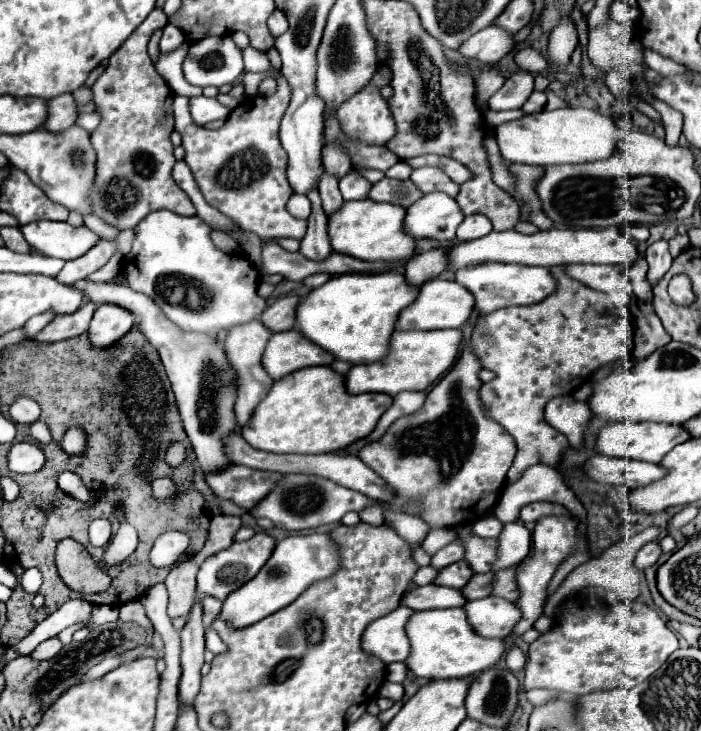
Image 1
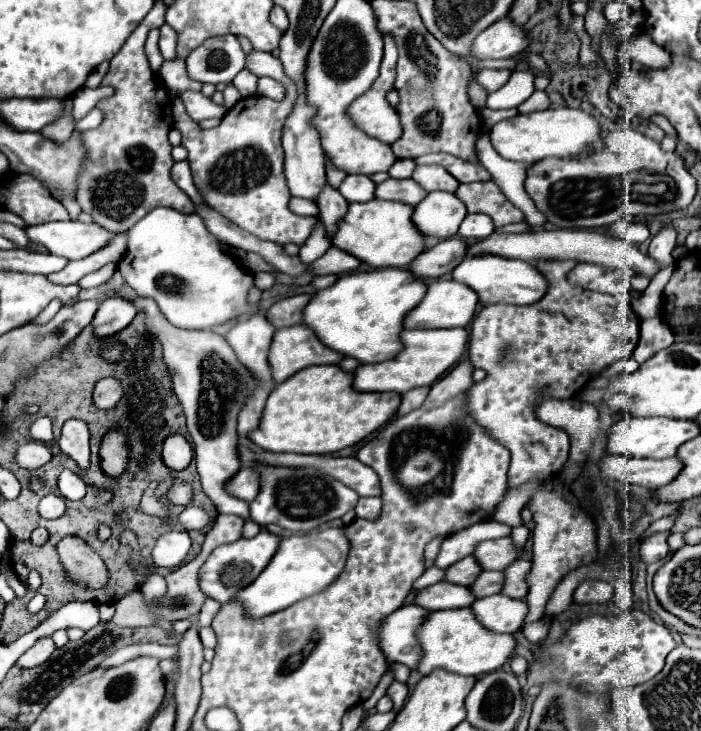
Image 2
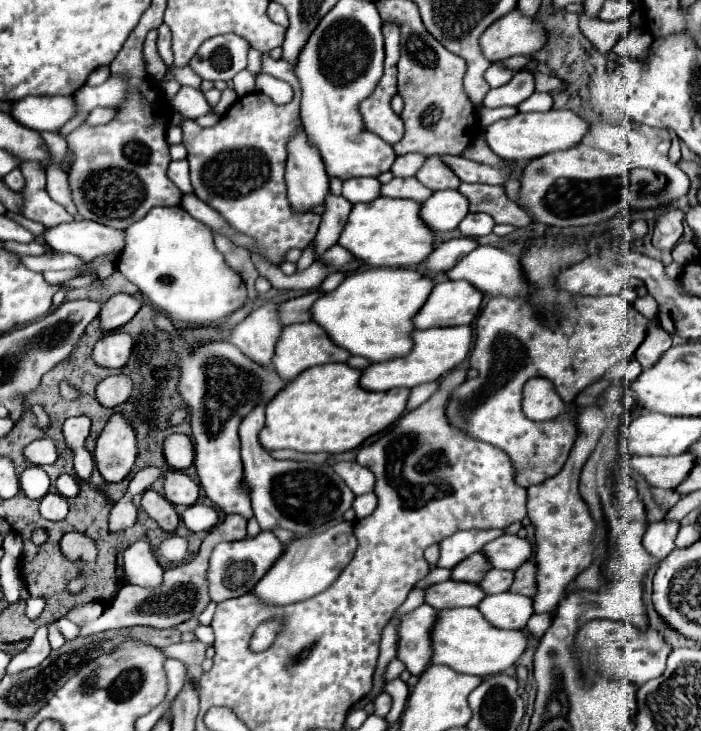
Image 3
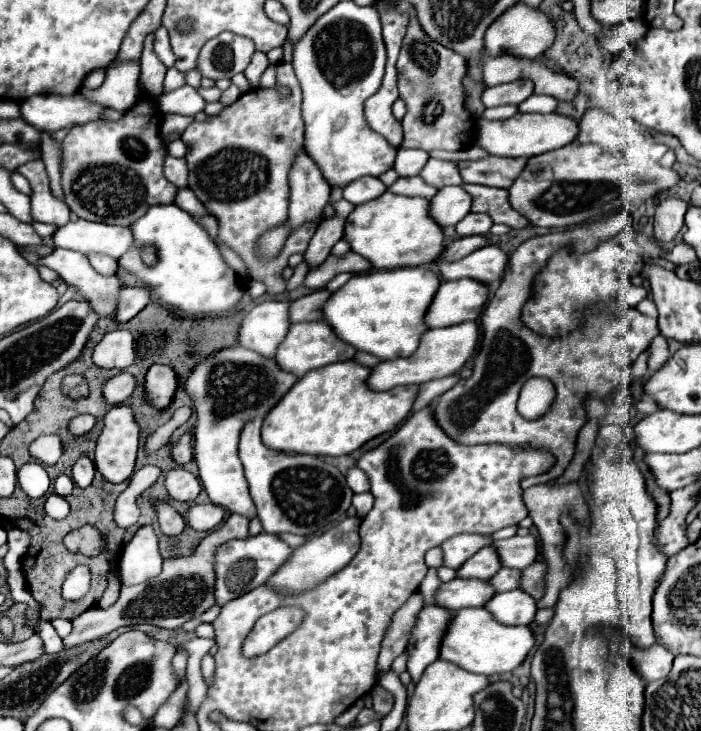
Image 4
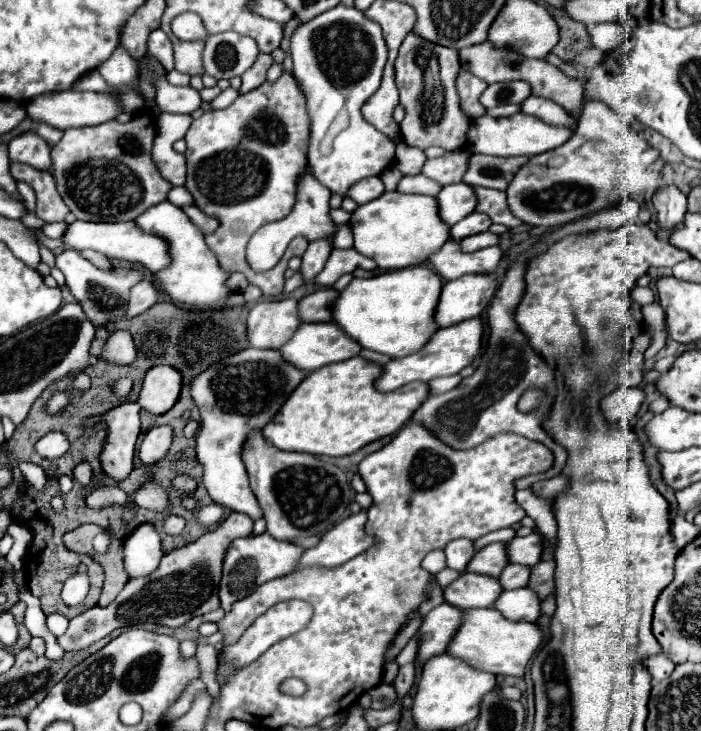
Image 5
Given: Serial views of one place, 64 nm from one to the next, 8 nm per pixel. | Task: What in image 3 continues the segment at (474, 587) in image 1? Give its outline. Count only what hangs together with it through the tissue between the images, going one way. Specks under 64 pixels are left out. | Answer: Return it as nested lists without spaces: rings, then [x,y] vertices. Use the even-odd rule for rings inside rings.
[[[490,570],[484,580],[480,582],[480,588],[484,588],[486,594],[498,594],[498,592],[506,592],[512,584],[514,572],[506,572],[506,570]]]

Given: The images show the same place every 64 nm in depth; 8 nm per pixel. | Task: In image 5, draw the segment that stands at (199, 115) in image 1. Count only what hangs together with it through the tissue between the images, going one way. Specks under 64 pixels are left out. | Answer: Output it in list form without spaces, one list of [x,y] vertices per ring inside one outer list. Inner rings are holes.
[[[158,78],[156,82],[156,106],[162,112],[172,114],[192,114],[202,106],[202,98],[198,90],[192,86],[170,86],[166,78]]]

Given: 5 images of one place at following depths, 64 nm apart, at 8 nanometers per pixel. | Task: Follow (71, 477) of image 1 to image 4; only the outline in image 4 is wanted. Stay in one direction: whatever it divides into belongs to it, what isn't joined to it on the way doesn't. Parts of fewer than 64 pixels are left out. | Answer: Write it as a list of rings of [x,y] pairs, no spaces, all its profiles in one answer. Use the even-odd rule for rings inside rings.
[[[76,416],[68,422],[68,432],[72,436],[84,436],[88,430],[92,430],[96,418],[94,416]],[[80,456],[72,468],[72,478],[80,488],[90,486],[94,478],[94,462],[88,456]],[[58,476],[58,478],[54,480],[54,490],[56,490],[56,494],[60,494],[60,496],[68,496],[73,488],[74,482],[72,478],[68,478],[68,476]]]

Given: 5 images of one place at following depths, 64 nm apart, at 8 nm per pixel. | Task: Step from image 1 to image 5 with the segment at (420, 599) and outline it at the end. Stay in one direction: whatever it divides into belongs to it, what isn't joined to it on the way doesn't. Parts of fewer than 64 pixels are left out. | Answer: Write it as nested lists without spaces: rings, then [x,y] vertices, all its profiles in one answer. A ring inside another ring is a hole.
[[[462,574],[444,588],[444,600],[456,608],[490,608],[500,596],[502,586],[496,578],[480,574]]]

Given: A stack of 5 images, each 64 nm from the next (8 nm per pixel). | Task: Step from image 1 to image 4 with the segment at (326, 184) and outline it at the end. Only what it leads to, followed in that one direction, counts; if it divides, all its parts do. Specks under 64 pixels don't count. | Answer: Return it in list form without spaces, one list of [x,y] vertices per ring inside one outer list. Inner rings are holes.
[[[344,198],[338,202],[332,202],[332,206],[334,206],[334,216],[322,220],[314,238],[310,240],[308,250],[304,252],[304,258],[308,260],[310,266],[316,266],[328,258],[332,246],[344,236],[346,218],[354,210],[354,206],[350,202],[346,202]]]

